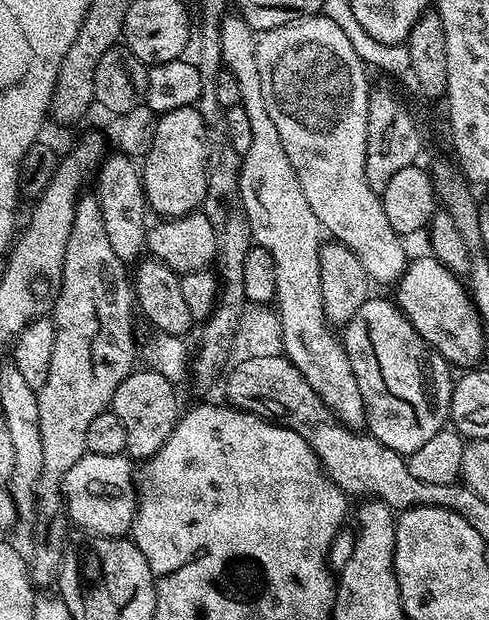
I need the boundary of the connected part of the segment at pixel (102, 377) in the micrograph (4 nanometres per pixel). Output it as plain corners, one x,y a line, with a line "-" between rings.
95,194
80,195
75,204
73,230
69,234
69,246
65,246
65,266
61,278
61,290
53,305
55,321
55,341
53,358
49,358
49,378
45,386
38,388
39,413
41,414
41,450
45,454
43,473
39,483
39,503
37,512
47,520
62,513
65,501
61,491
65,474
73,470
75,463
87,452
86,431
93,418
111,407
117,386
136,367
135,336
131,333
131,306
133,310
133,284
129,279
129,268
113,250
109,235
102,221
99,198

